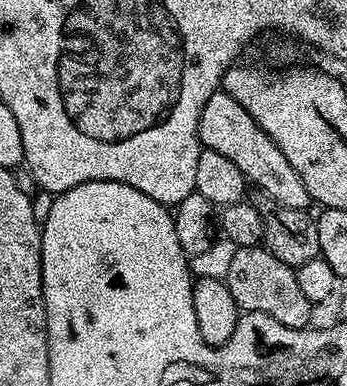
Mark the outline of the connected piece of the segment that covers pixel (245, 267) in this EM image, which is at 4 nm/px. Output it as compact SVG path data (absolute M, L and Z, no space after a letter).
M241 245L236 248L233 260L229 262L229 275L225 278L229 294L233 295L240 310L254 315L264 313L273 315L277 323L285 323L285 327L306 329L312 324L311 309L313 302L305 299L301 287L297 284L295 269L281 263L277 255L273 255L265 247Z

